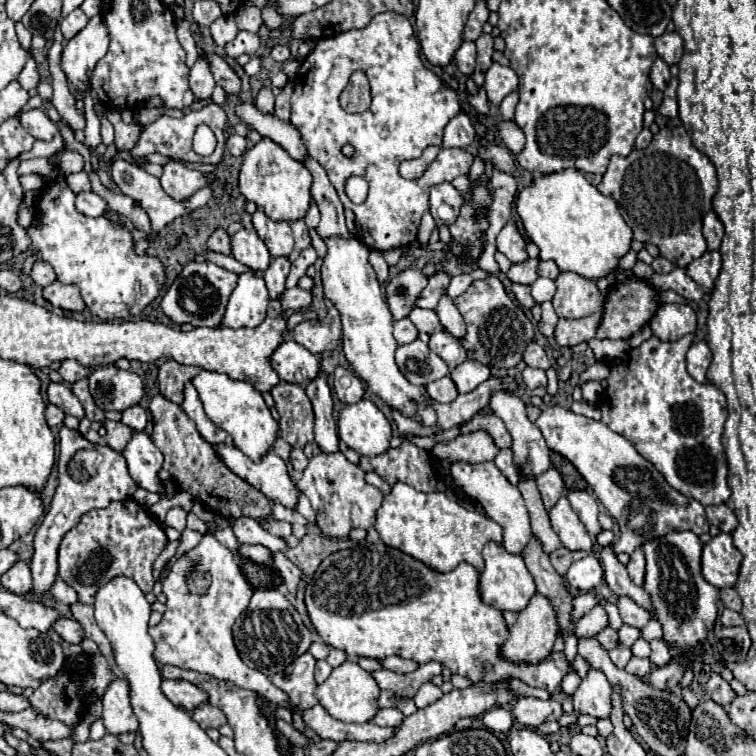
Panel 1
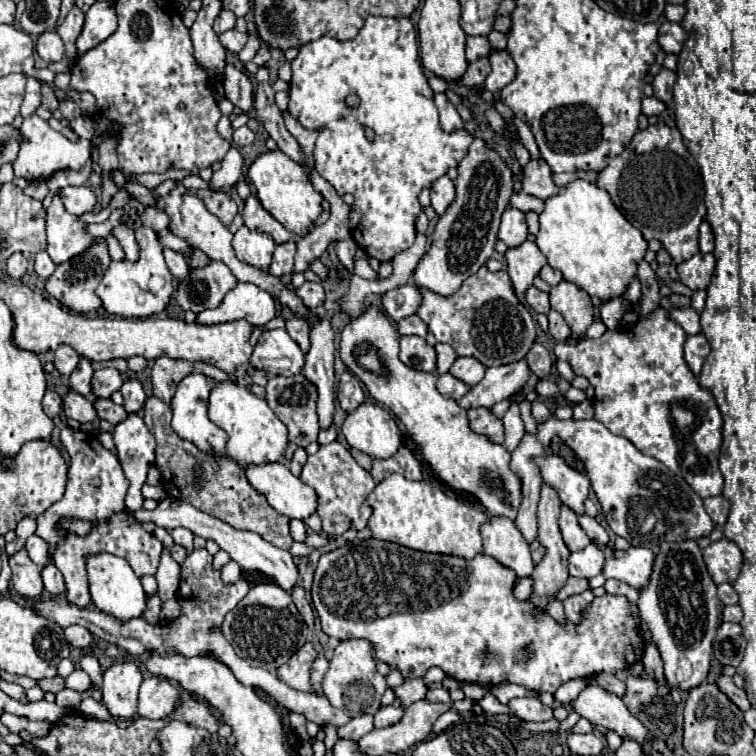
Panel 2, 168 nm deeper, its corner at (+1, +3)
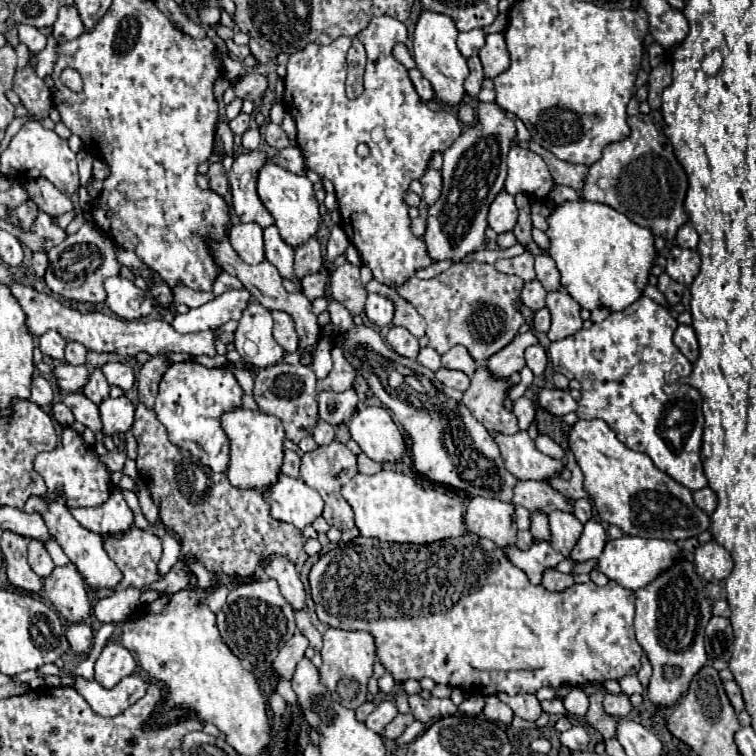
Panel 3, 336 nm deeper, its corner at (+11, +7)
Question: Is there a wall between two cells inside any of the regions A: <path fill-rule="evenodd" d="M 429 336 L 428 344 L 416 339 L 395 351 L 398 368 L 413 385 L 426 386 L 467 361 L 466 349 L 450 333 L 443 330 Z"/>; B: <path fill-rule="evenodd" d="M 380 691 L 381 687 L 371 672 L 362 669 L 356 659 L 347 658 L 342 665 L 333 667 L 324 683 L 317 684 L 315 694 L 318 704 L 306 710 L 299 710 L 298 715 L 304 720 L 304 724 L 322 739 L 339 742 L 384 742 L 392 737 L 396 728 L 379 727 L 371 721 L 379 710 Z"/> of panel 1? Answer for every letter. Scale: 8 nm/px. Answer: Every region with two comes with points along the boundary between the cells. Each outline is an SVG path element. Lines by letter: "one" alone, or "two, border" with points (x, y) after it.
A: two, border (428, 344), (428, 347), (443, 360), (449, 369)
B: two, border (318, 704), (321, 704), (340, 720), (360, 723), (370, 721)

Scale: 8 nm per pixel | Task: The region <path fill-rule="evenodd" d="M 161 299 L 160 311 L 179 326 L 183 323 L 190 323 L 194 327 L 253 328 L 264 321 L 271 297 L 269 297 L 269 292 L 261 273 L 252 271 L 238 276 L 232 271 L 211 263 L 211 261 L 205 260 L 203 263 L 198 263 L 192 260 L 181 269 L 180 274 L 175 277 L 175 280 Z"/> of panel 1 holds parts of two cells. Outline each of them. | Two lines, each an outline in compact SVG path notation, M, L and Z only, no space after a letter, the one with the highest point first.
M192 260L181 269L161 298L160 311L179 326L190 323L194 327L218 327L238 275L211 261L200 263Z
M252 271L240 274L225 306L220 326L257 327L266 317L270 299L261 273Z

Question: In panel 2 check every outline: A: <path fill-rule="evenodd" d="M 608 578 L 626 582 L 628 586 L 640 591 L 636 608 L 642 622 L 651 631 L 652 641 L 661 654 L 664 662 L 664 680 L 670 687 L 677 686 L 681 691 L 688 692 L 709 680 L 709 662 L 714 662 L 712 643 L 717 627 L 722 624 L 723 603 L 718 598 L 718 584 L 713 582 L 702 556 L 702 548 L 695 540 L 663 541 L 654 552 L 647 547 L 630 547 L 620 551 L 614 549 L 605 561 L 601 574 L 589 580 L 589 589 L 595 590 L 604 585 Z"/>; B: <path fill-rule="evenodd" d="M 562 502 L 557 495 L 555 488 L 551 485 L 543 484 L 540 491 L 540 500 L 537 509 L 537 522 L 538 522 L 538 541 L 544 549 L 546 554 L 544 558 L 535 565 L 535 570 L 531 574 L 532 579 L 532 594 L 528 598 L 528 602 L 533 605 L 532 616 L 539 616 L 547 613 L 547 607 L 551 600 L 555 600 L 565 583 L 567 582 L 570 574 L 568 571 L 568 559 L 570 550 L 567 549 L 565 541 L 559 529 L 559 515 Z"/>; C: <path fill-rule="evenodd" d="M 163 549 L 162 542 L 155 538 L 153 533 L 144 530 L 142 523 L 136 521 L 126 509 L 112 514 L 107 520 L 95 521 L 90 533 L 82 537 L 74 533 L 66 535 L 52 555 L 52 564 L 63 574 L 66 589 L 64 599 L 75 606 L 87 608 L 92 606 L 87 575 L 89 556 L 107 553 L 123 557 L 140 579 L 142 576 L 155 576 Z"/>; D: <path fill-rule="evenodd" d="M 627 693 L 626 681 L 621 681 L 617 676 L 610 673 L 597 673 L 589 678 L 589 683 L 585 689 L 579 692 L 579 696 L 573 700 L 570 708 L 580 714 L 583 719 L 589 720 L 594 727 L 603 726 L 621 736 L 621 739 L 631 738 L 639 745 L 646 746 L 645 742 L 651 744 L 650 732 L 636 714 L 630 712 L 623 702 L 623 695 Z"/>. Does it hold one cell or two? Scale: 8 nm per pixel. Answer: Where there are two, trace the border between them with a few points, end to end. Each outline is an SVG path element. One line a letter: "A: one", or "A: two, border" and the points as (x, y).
A: two, border (655, 552), (648, 581), (639, 590)
B: one
C: one
D: two, border (589, 682), (601, 685), (621, 699)

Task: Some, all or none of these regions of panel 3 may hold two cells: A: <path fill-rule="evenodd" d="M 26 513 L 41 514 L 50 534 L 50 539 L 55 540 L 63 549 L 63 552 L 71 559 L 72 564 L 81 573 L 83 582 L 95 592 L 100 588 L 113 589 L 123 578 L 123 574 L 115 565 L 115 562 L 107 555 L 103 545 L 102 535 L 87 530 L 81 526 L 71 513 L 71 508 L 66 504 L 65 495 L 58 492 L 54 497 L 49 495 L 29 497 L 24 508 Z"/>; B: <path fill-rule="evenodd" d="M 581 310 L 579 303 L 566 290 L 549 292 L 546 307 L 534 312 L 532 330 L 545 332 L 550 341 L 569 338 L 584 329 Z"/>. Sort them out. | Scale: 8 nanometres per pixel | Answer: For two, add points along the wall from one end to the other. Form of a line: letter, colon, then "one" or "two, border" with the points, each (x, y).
A: one
B: two, border (546, 307), (550, 315), (550, 325), (545, 332)

